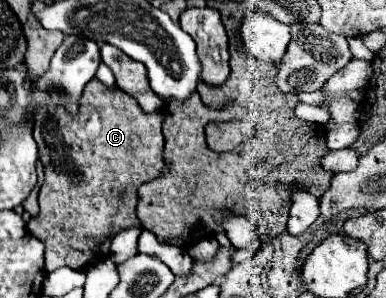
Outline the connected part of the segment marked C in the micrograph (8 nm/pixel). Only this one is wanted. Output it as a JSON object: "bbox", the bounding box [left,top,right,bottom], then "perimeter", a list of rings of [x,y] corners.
{"bbox":[26,78,164,272],"perimeter":[[[94,78],[84,88],[78,116],[70,116],[56,96],[52,102],[46,104],[46,108],[36,114],[34,140],[38,144],[40,160],[46,170],[46,180],[38,196],[40,214],[32,218],[26,226],[32,236],[46,244],[48,272],[66,264],[72,268],[86,268],[98,260],[104,260],[110,254],[110,240],[118,232],[130,226],[142,226],[136,216],[136,190],[140,184],[160,176],[160,172],[164,170],[164,136],[160,130],[162,120],[162,112],[144,114],[144,110],[132,96],[128,96],[120,88],[106,88],[98,78]]]}

